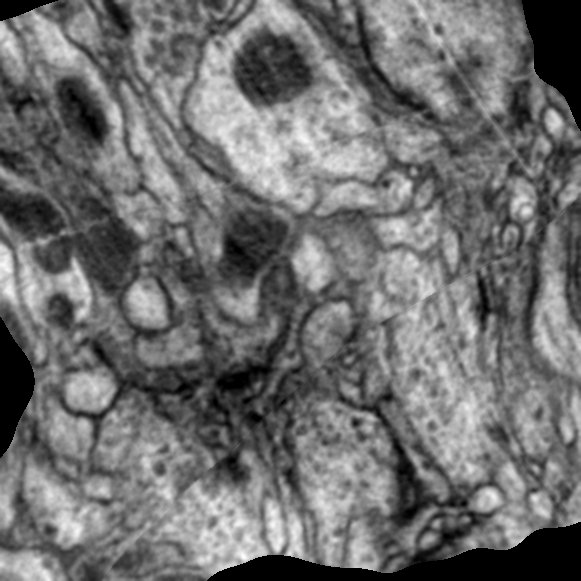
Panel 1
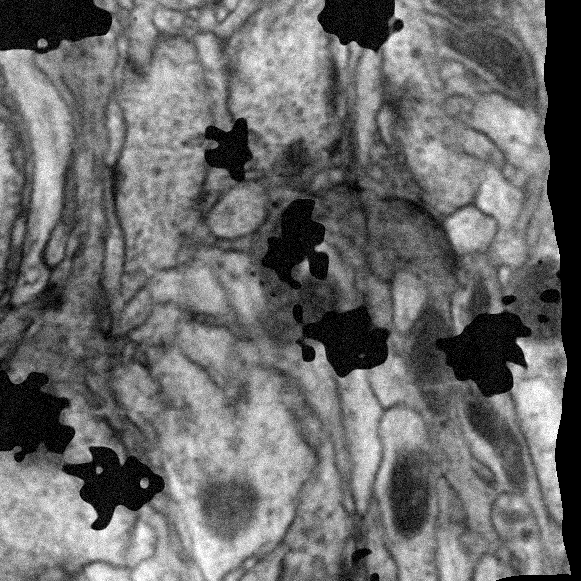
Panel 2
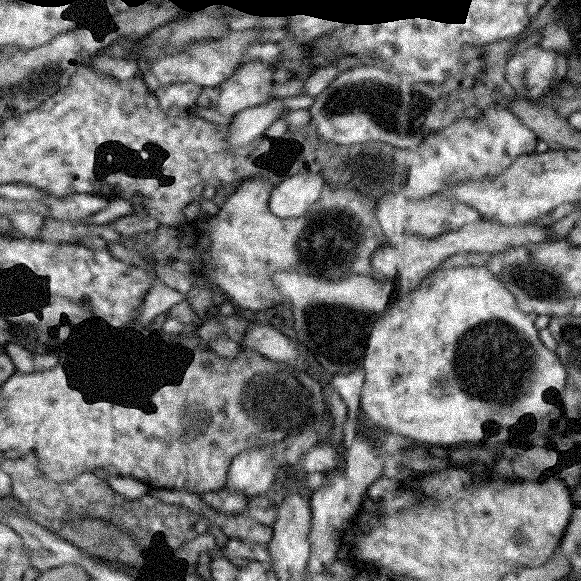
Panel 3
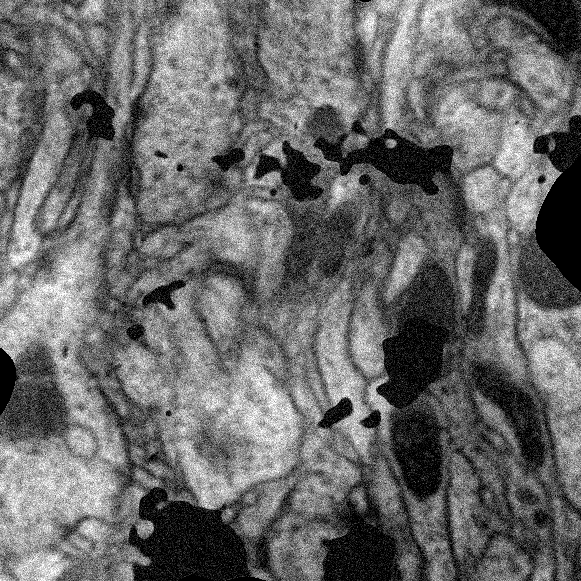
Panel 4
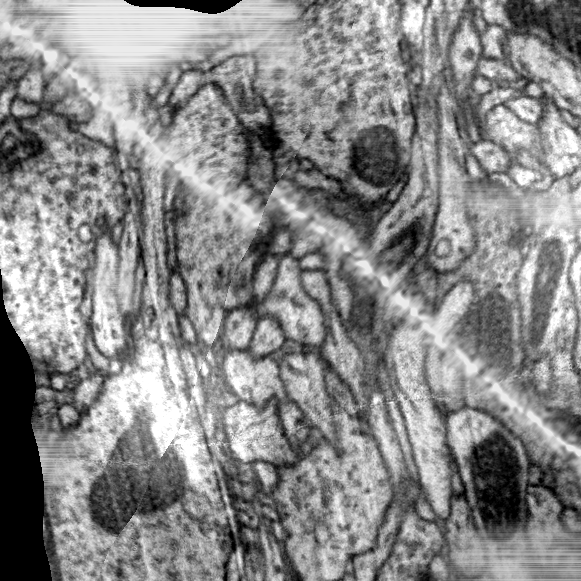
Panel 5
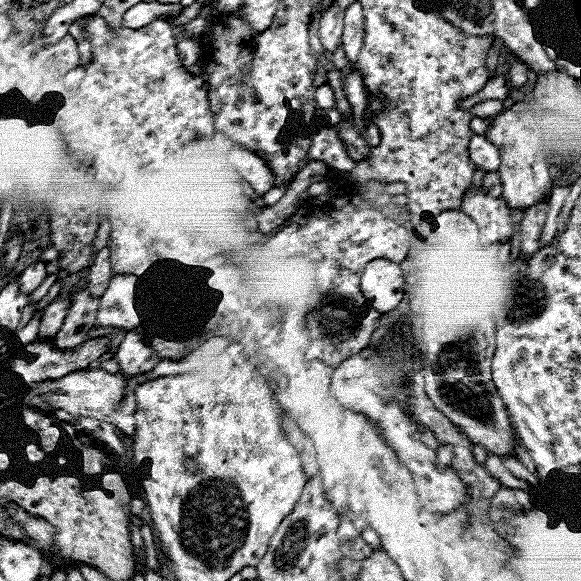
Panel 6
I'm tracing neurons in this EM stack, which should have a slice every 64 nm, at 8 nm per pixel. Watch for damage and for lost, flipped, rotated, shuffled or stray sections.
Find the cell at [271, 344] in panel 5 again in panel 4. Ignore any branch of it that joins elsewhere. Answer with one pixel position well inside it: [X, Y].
[190, 262]

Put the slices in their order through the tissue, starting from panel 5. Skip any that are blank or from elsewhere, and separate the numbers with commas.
5, 4, 2, 1, 6, 3

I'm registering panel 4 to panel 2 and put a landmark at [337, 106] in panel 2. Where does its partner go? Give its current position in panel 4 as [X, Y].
[362, 83]

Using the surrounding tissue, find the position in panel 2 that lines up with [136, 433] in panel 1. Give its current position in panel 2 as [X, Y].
[442, 176]

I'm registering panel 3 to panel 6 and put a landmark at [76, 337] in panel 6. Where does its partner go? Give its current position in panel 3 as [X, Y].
[278, 510]

